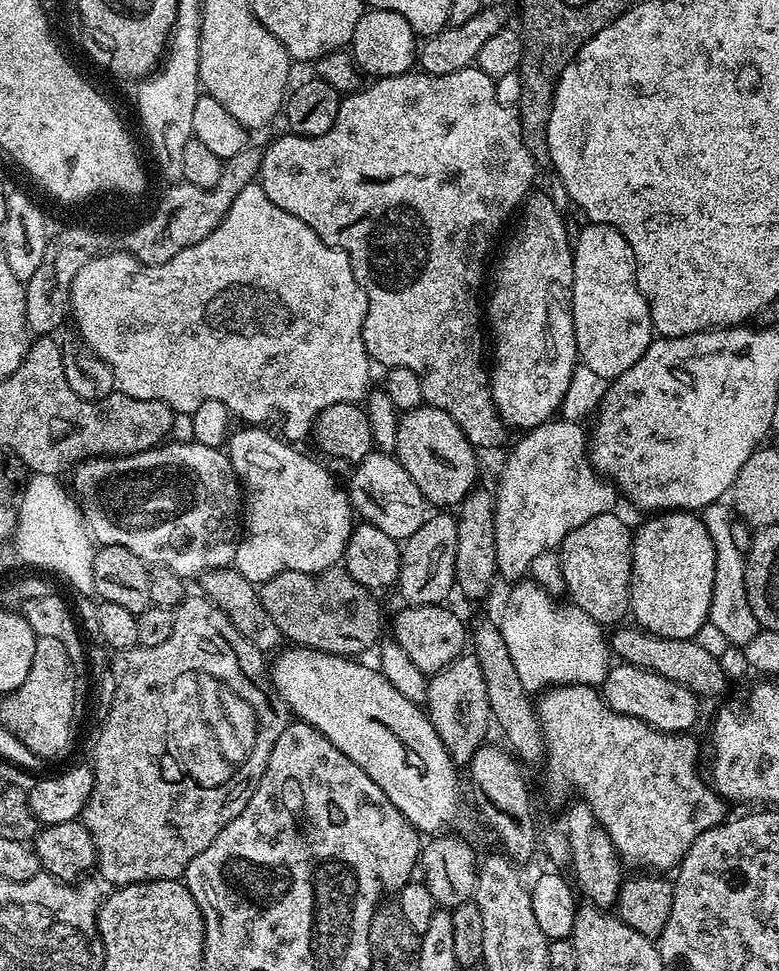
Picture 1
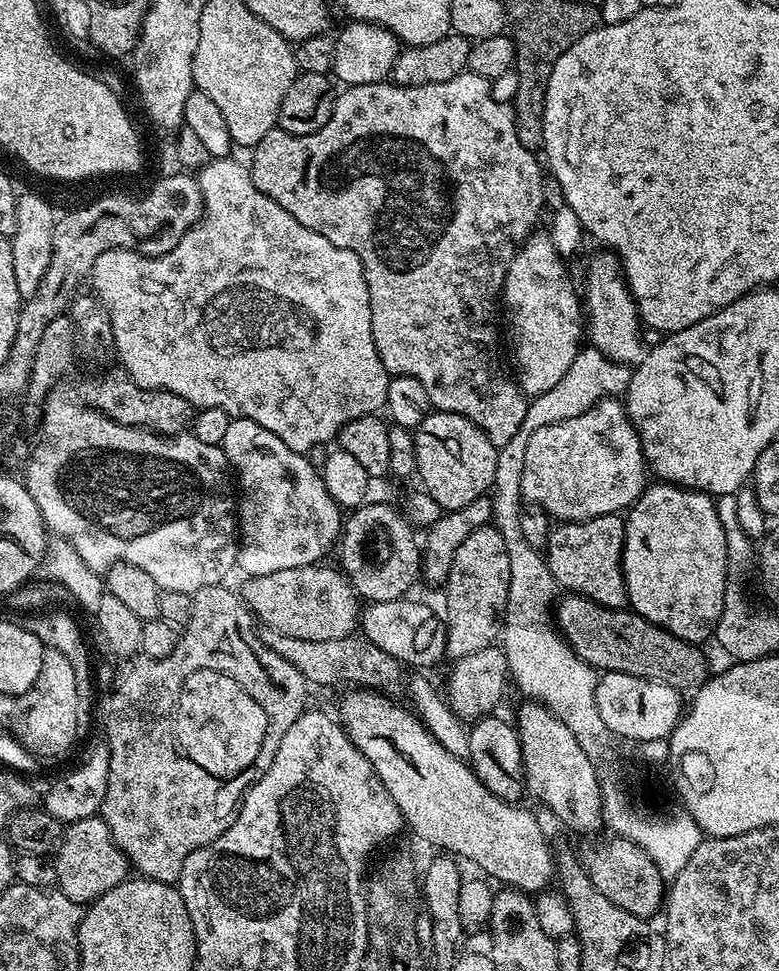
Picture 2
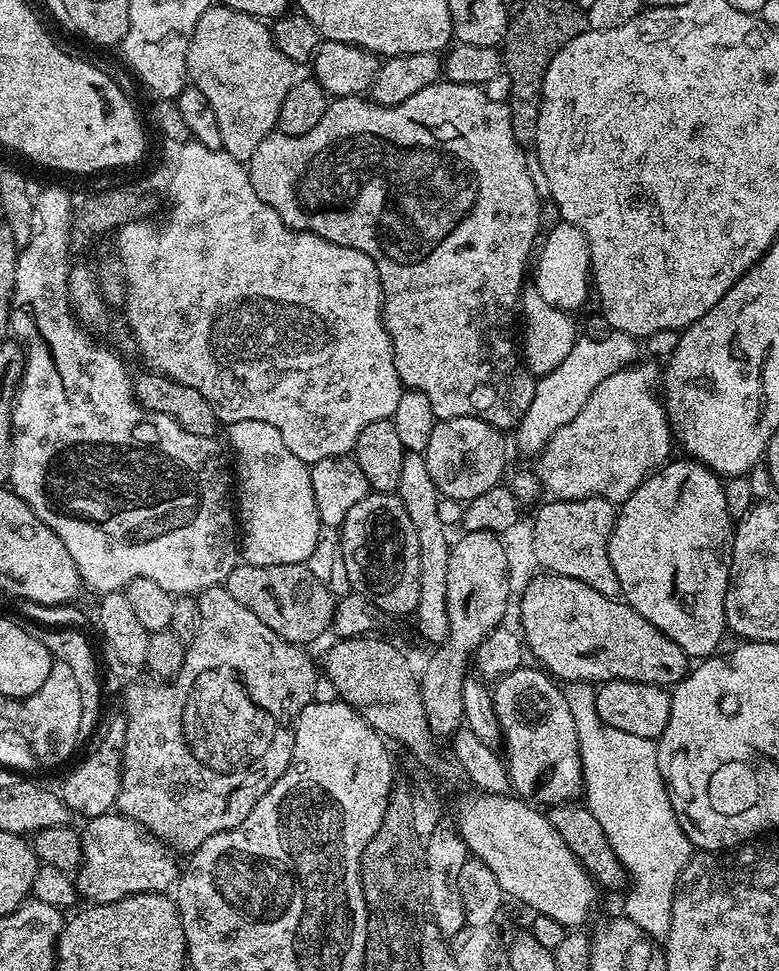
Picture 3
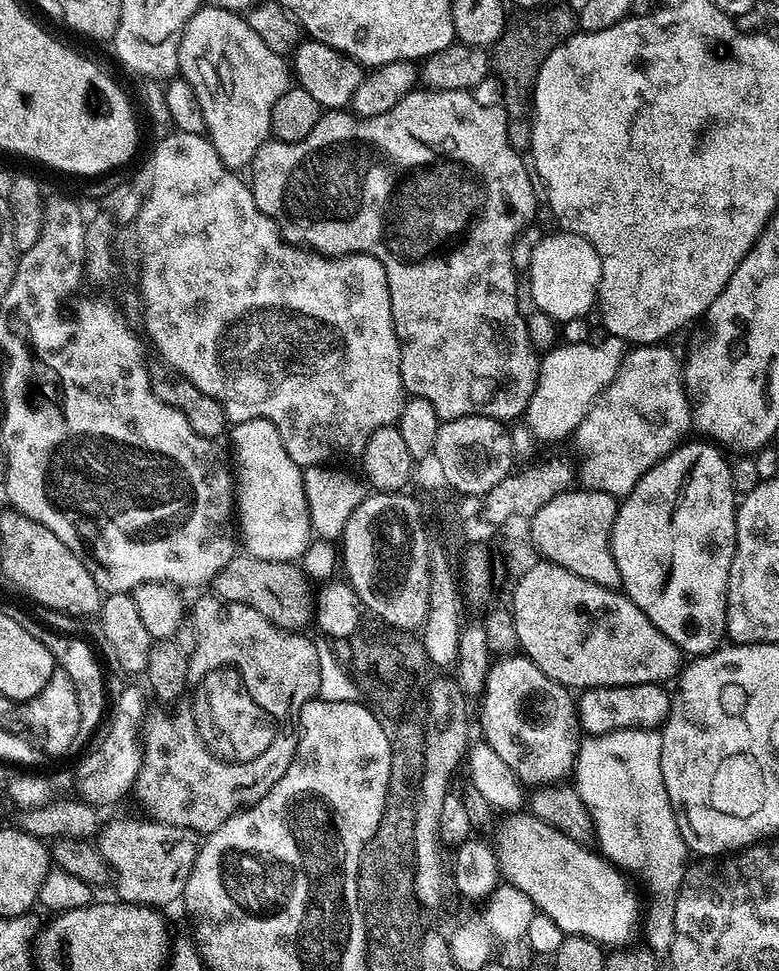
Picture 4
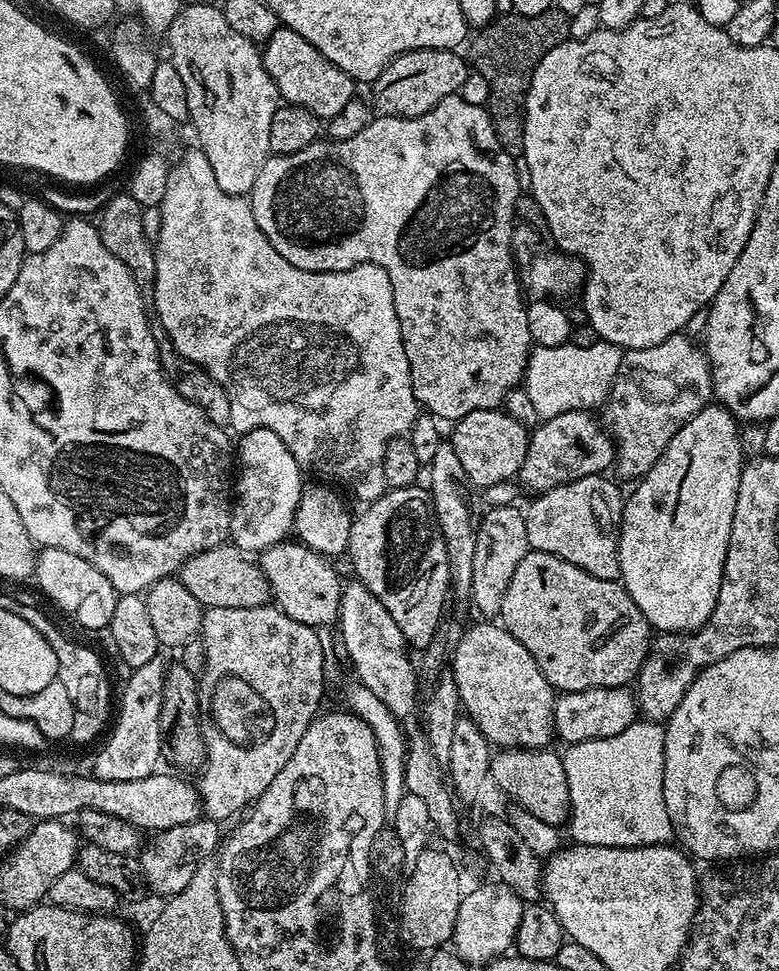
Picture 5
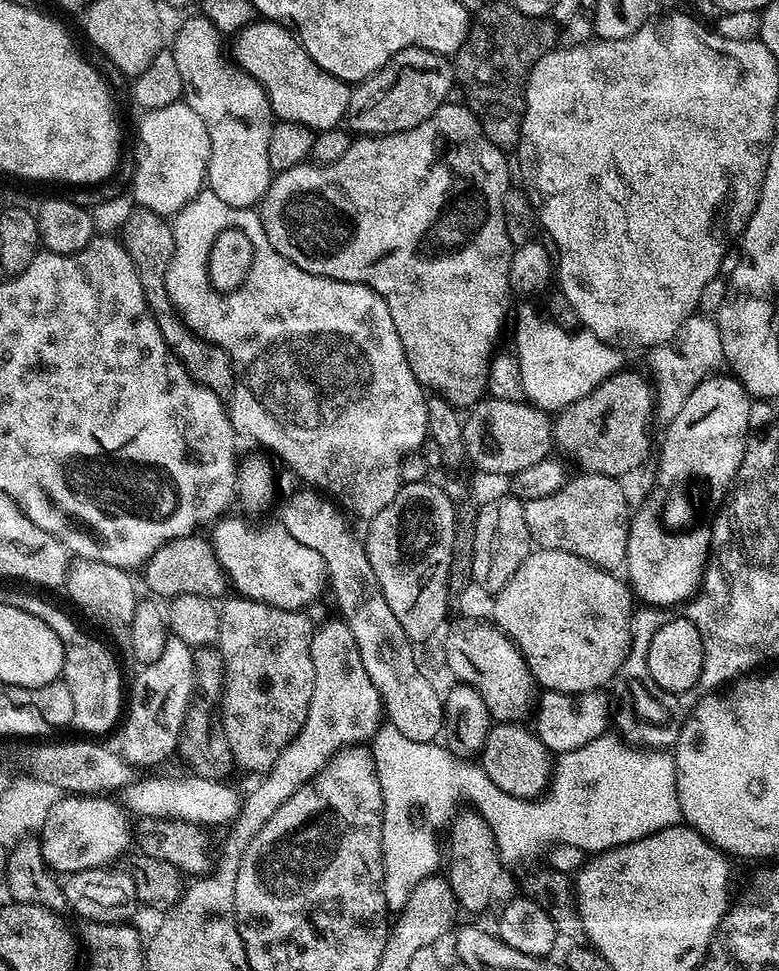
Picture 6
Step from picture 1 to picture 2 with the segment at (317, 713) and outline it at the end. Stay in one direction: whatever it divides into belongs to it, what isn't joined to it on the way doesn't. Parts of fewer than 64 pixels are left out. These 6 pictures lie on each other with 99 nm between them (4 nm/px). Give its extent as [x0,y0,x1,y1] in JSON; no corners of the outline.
[338,690,554,894]

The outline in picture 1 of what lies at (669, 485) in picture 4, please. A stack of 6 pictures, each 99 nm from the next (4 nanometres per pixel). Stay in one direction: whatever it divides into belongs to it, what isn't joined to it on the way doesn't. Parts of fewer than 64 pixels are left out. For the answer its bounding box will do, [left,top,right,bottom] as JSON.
[630,512,714,640]

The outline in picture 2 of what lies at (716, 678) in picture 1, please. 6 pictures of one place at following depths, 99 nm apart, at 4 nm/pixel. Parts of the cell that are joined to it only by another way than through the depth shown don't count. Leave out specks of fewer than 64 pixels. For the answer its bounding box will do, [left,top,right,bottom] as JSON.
[554,594,710,690]

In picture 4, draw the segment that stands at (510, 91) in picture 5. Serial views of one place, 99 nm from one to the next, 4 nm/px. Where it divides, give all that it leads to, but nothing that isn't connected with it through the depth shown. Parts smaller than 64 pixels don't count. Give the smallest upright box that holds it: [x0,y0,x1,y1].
[490,6,577,150]

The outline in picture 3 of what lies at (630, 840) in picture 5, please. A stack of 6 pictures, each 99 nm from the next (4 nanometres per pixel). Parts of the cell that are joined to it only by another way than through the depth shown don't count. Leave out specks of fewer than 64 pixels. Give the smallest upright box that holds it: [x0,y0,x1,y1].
[563,682,694,941]

